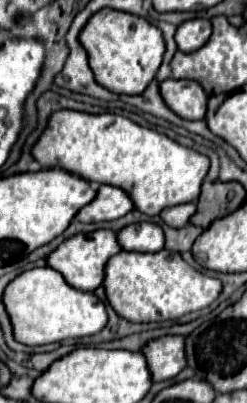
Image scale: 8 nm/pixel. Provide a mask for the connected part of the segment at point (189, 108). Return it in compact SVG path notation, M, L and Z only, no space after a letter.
M166 79L160 85L160 97L170 111L182 119L202 119L206 113L208 95L194 81Z

